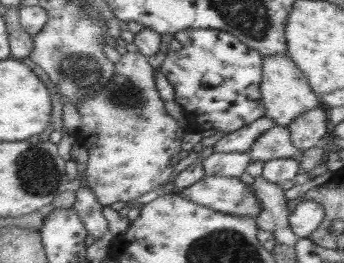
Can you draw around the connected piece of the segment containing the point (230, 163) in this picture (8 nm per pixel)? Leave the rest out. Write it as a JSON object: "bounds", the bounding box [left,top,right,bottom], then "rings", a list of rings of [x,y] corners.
{"bounds":[201,151,251,178],"rings":[[[209,151],[206,153],[206,157],[202,158],[201,164],[206,176],[238,178],[245,172],[245,168],[251,160],[248,152],[218,153]]]}

